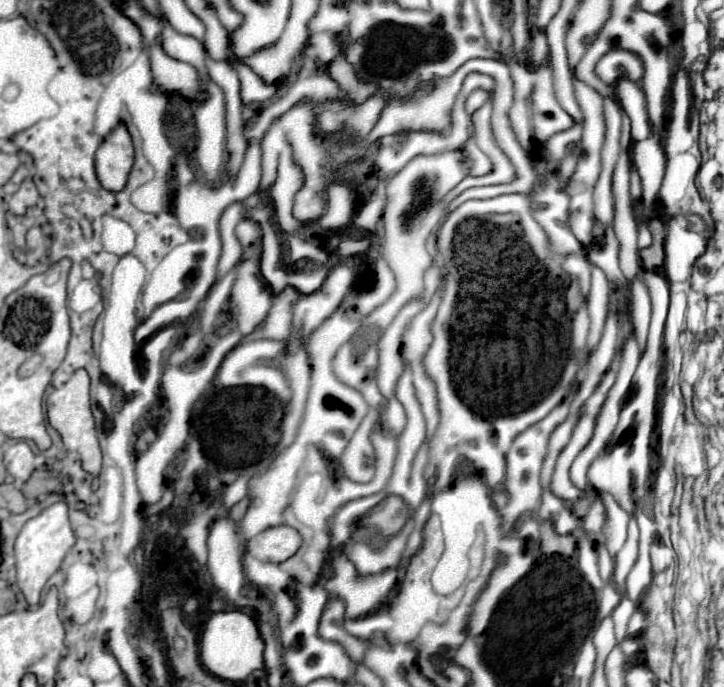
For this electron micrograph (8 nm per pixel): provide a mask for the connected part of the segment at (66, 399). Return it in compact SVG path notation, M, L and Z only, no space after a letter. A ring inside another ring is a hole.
M80 369L70 377L68 383L64 383L60 389L54 389L46 399L46 409L48 409L48 421L62 435L66 449L76 451L82 459L84 471L88 471L92 477L98 477L100 465L102 465L102 455L100 455L100 447L98 447L94 415L90 411L90 377L88 377L88 373L84 369Z

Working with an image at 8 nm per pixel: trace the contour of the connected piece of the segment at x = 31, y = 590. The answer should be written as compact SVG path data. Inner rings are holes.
M54 503L48 509L44 509L40 515L26 521L26 525L22 527L22 531L16 539L14 553L16 553L16 569L18 569L16 583L18 583L20 591L24 593L30 607L38 605L46 581L60 569L62 559L66 557L66 553L70 551L70 547L74 543L76 543L76 535L68 521L68 505L66 503Z

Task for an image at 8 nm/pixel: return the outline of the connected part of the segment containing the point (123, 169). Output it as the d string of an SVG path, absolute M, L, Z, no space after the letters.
M118 123L96 149L96 173L102 187L110 191L124 189L132 161L134 149L130 133L126 131L124 123Z

